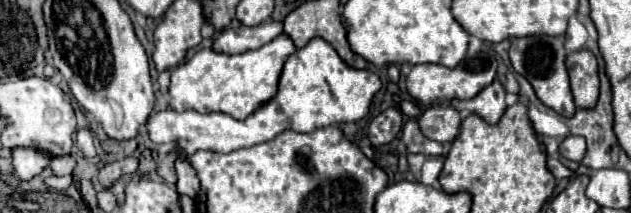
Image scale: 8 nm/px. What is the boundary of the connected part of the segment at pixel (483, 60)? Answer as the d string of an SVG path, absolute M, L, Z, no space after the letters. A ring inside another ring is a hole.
M485 48L477 56L467 56L455 68L445 68L441 64L417 64L417 66L413 66L409 76L407 76L407 92L411 94L411 98L417 104L425 104L425 106L439 104L443 100L451 102L453 98L469 100L469 98L477 96L487 84L493 82L495 72L497 72L495 54L489 48Z

